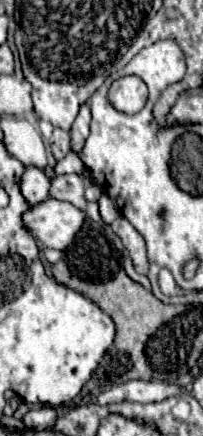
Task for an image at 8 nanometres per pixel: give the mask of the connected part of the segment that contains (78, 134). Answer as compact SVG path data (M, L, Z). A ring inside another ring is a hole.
M82 106L82 110L76 116L76 122L74 122L72 130L70 130L70 136L72 136L70 150L72 152L80 152L82 150L84 140L88 138L88 124L90 124L90 110L88 110L88 106Z

